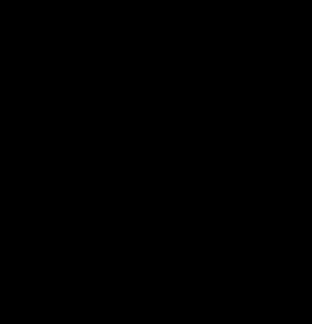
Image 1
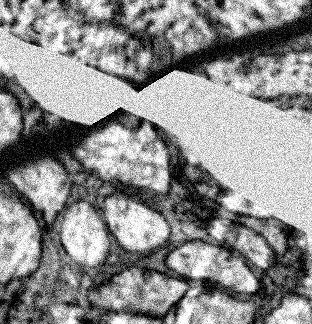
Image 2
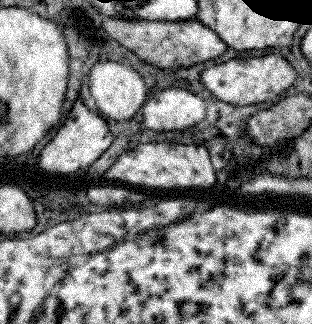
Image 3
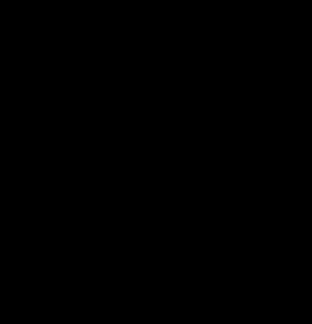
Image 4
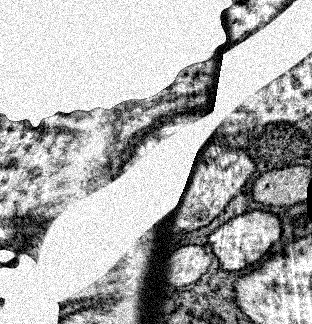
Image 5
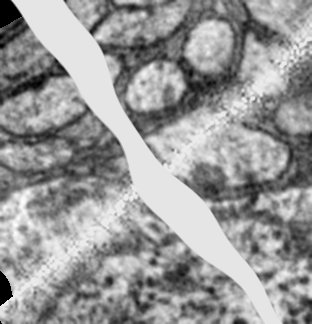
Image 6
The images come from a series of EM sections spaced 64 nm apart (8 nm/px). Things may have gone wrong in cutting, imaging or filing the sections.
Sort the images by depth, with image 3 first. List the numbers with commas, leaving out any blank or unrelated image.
3, 2, 6, 5

